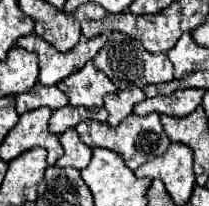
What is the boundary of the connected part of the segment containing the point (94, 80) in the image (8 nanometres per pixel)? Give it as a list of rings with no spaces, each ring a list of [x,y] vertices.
[[[87,62],[79,72],[57,82],[57,88],[61,88],[69,96],[71,106],[85,108],[103,108],[105,94],[117,92],[117,86],[103,72],[99,72],[93,62]]]

